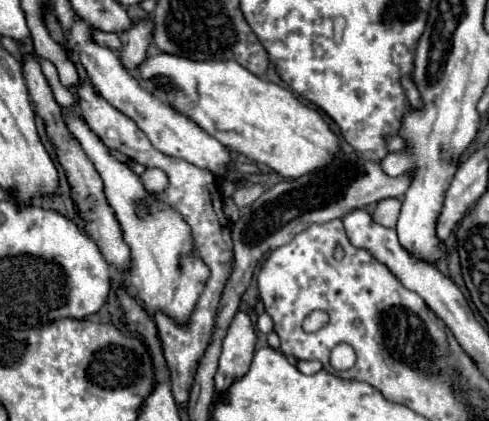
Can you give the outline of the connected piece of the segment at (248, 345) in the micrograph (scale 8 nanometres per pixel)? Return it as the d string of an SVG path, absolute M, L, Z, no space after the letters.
M237 310L223 340L223 352L215 374L215 392L225 392L235 376L243 376L255 354L255 328L245 310Z

